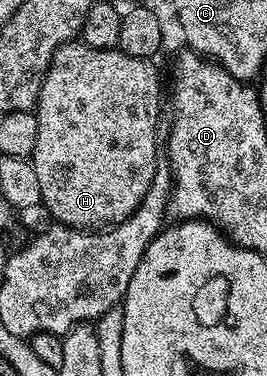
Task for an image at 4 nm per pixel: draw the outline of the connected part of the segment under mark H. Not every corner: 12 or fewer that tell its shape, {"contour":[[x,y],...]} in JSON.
{"contour":[[152,59],[49,63],[31,157],[56,223],[131,218],[159,167]]}

